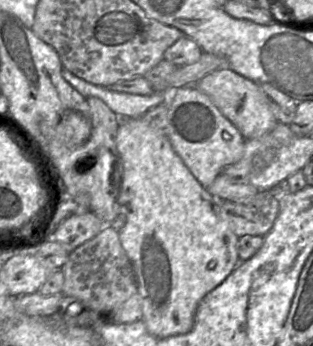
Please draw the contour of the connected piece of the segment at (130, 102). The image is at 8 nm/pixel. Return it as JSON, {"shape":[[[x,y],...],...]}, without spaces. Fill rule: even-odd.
{"shape":[[[64,67],[62,75],[83,96],[103,100],[121,119],[141,117],[149,109],[168,103],[171,96],[168,91],[154,91],[150,95],[113,91],[106,86],[90,83]]]}

